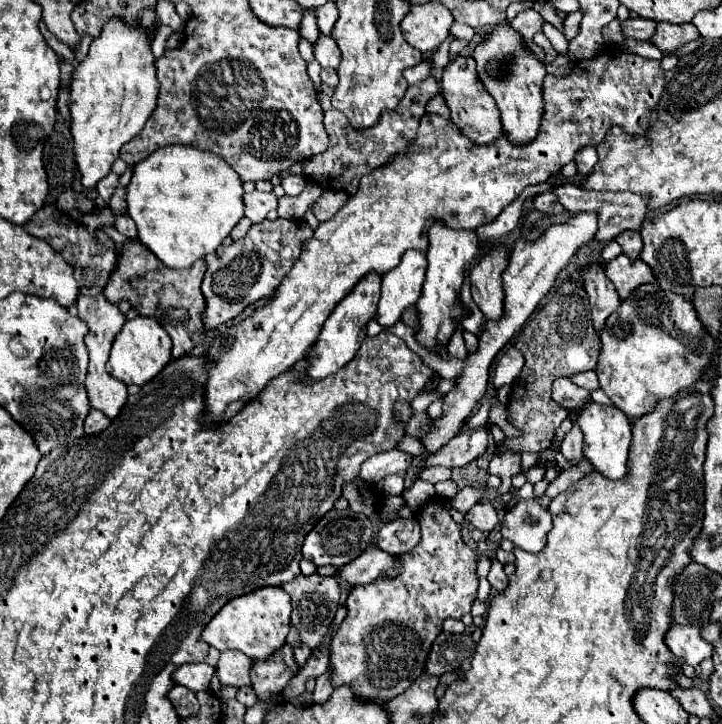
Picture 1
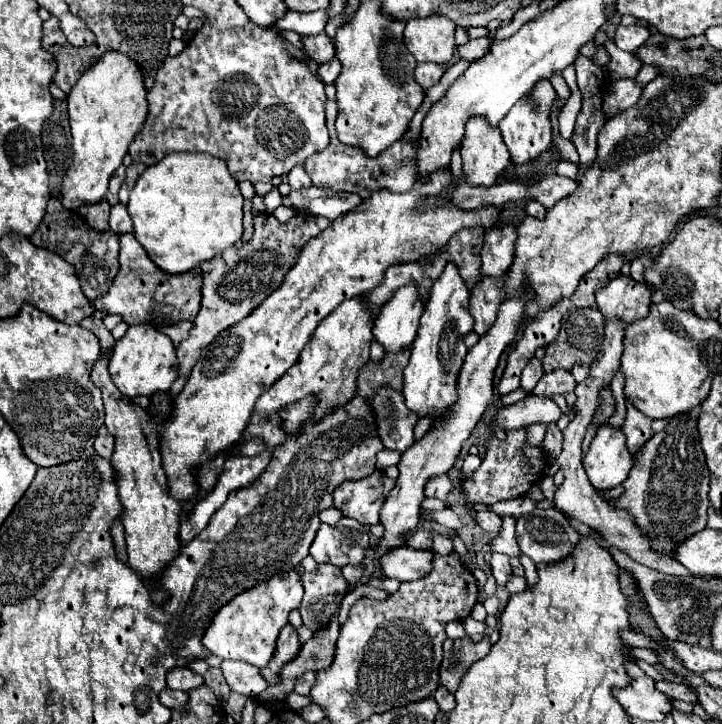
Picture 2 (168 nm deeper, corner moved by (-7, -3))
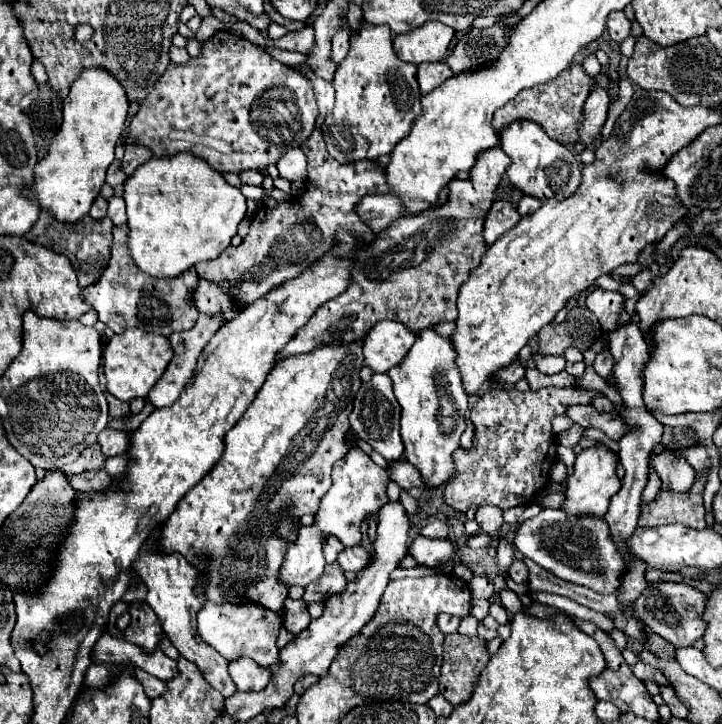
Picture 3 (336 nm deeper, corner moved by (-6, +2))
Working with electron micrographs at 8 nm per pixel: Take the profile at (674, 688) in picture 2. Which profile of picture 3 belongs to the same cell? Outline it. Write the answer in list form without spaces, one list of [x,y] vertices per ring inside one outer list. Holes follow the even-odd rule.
[[[638,661],[634,667],[632,667],[632,673],[638,677],[638,679],[650,679],[650,681],[656,681],[656,683],[664,683],[666,685],[666,679],[648,663],[644,661]]]

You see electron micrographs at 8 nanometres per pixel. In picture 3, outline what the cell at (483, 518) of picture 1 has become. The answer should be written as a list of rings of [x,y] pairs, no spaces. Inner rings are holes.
[[[480,507],[476,511],[476,523],[478,523],[482,533],[488,533],[488,535],[498,533],[502,523],[504,523],[502,509],[498,509],[498,507]]]

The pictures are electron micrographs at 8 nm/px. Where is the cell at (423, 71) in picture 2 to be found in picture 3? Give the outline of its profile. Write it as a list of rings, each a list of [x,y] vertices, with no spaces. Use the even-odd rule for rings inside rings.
[[[444,61],[422,63],[422,65],[418,65],[418,73],[416,73],[422,95],[428,95],[432,89],[442,85],[450,77],[452,77],[452,73],[450,73],[450,69],[448,69],[448,65]]]

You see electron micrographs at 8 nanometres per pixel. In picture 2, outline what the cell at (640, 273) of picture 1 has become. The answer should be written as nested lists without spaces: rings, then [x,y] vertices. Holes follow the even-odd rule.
[[[615,276],[605,288],[597,292],[597,308],[607,318],[621,318],[633,322],[645,318],[651,304],[651,290],[645,282],[637,282],[631,276]]]

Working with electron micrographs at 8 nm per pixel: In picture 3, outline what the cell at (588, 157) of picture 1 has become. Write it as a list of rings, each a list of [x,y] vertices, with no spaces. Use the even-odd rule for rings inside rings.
[[[596,87],[586,99],[586,105],[583,106],[584,120],[579,129],[583,143],[590,145],[597,134],[601,133],[608,115],[608,105],[610,105],[610,97],[602,87]]]

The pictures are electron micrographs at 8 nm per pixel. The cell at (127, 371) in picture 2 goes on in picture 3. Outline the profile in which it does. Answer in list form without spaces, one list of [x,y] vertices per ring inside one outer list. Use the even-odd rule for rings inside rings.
[[[126,329],[120,335],[112,335],[104,349],[104,377],[108,393],[120,401],[130,401],[134,397],[146,399],[150,389],[166,371],[170,359],[172,347],[162,335],[150,335],[140,329]]]

